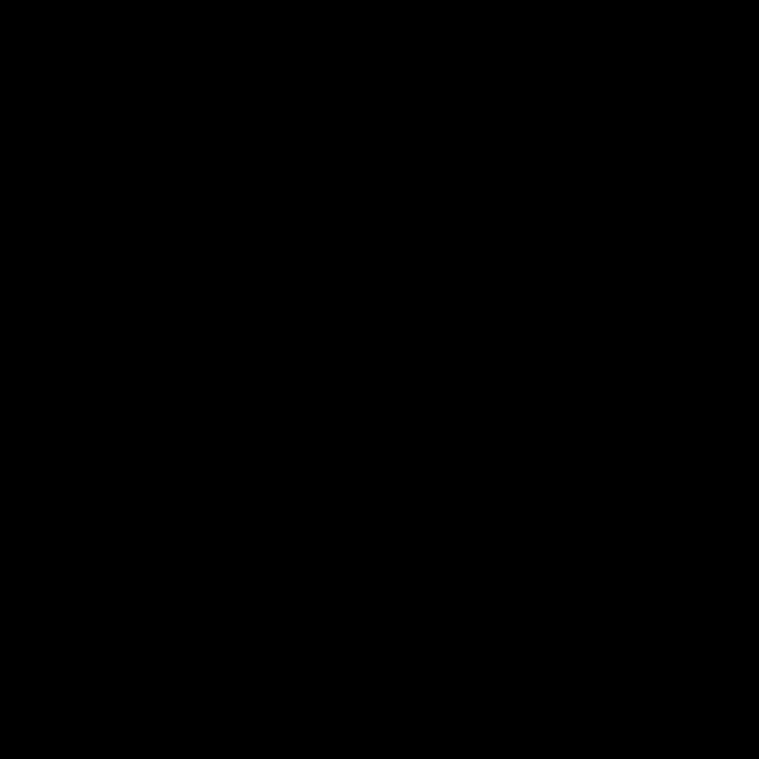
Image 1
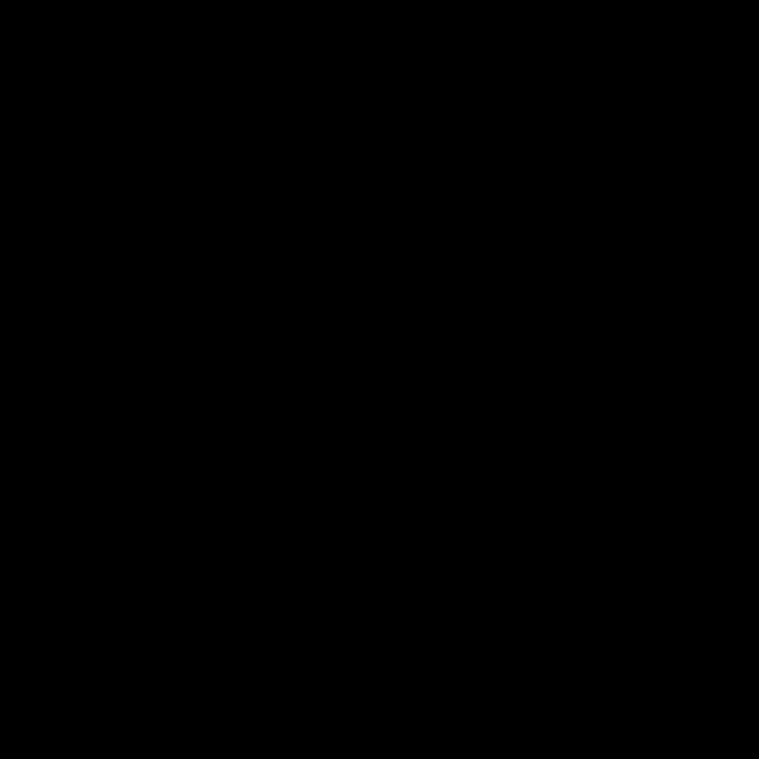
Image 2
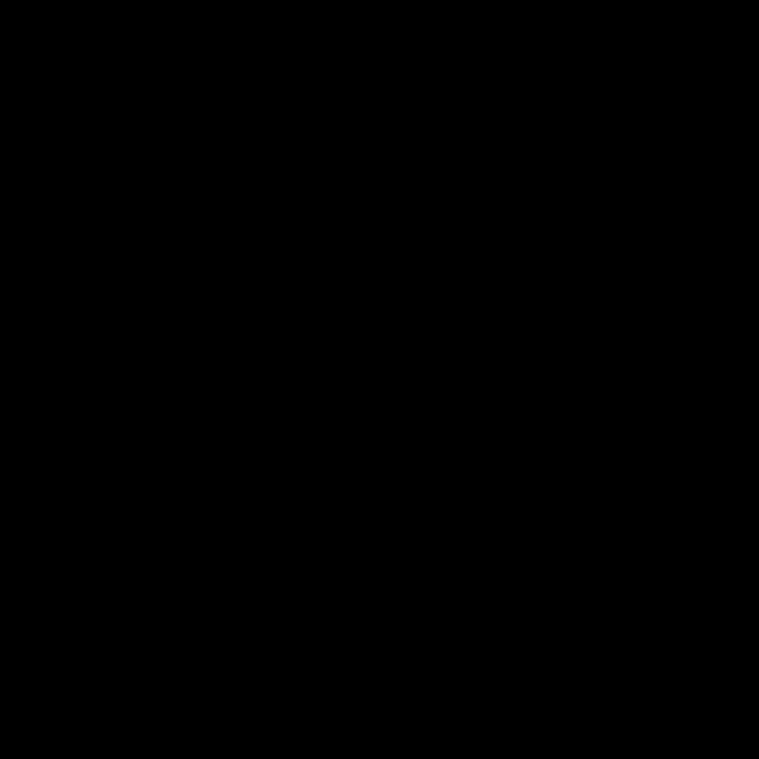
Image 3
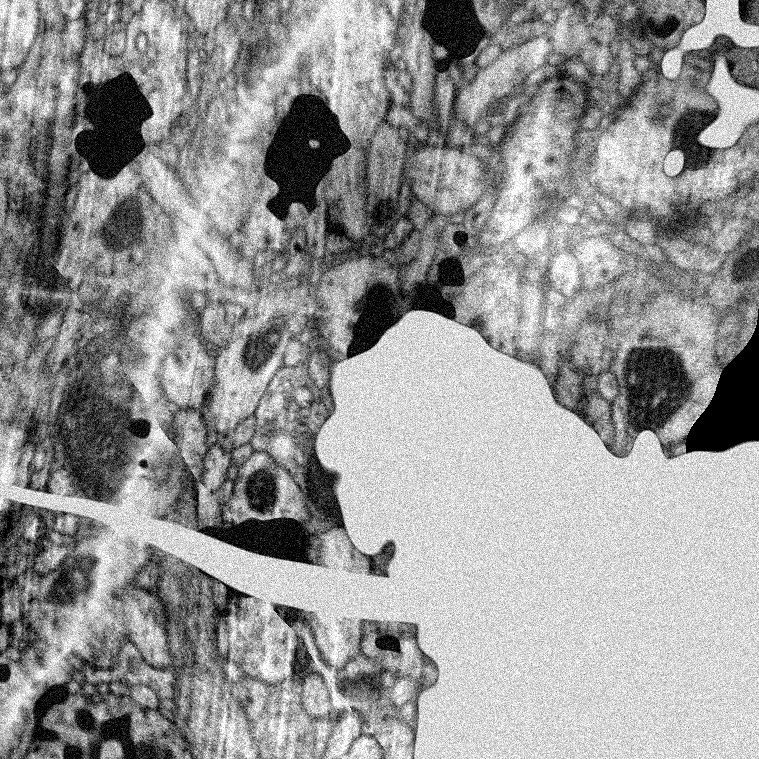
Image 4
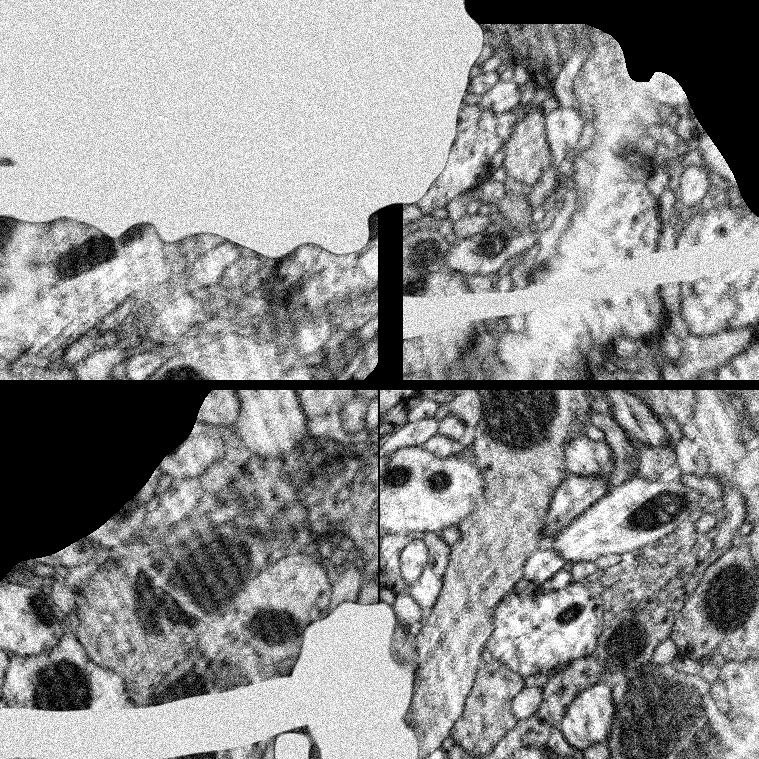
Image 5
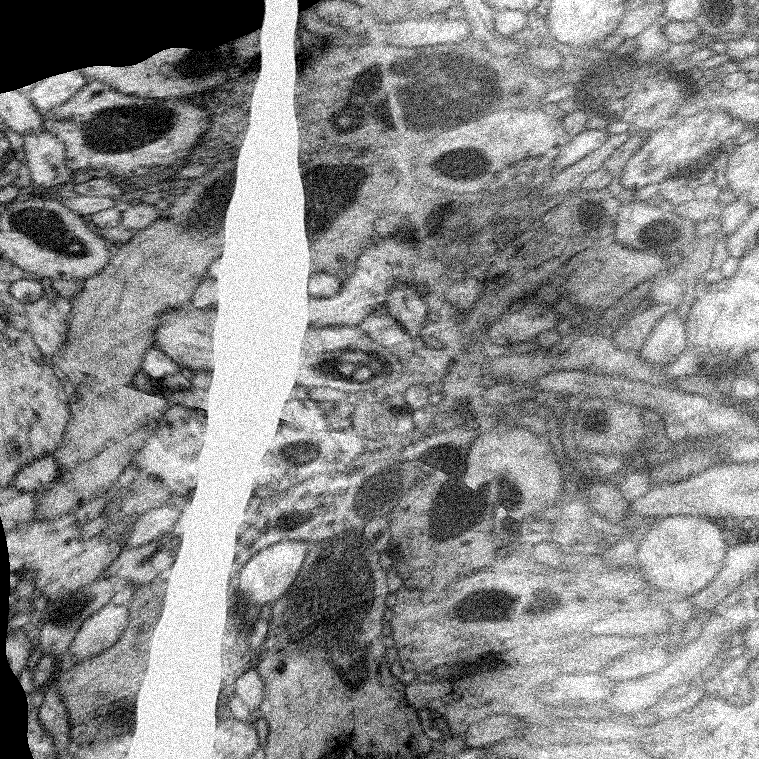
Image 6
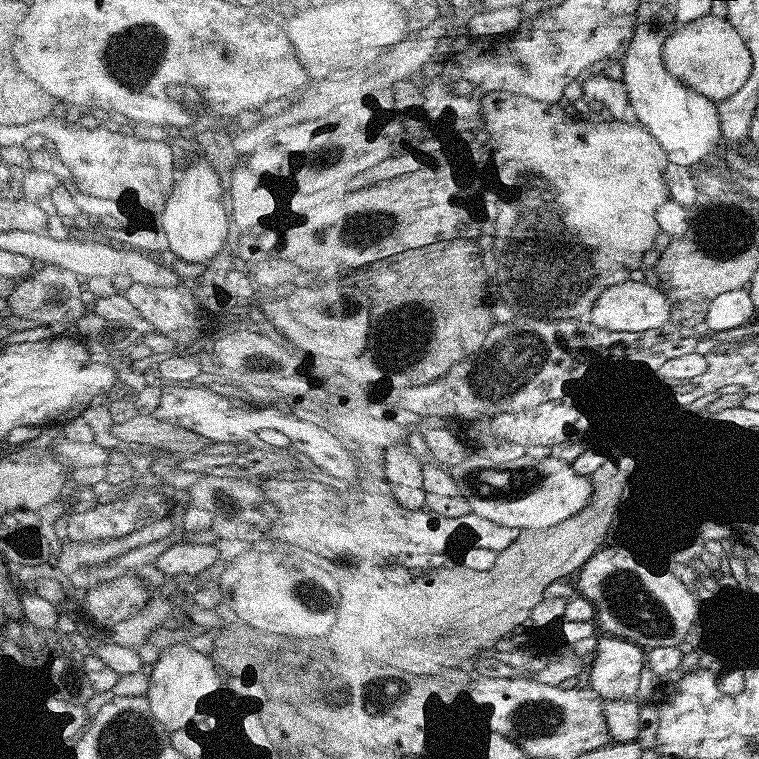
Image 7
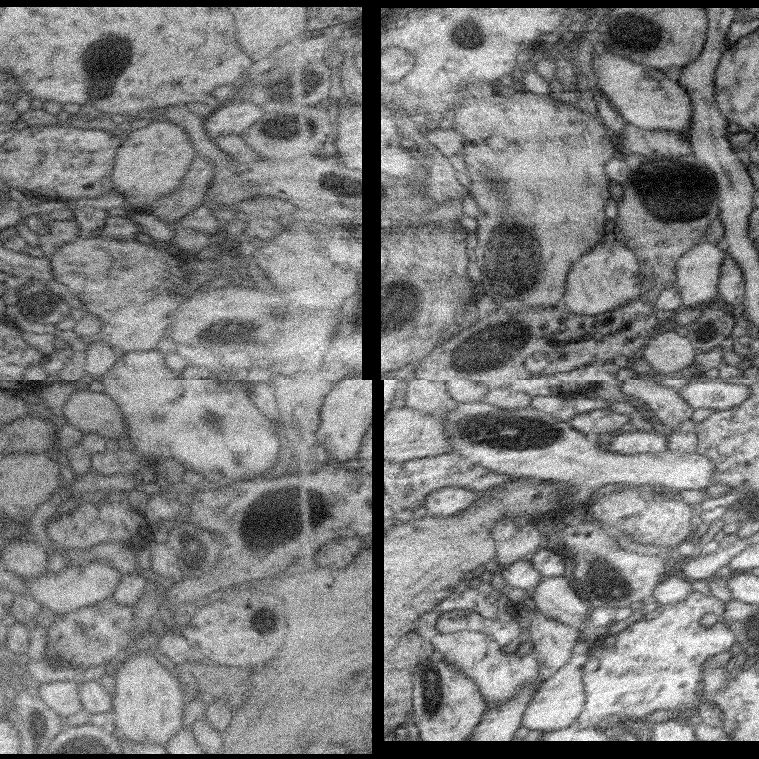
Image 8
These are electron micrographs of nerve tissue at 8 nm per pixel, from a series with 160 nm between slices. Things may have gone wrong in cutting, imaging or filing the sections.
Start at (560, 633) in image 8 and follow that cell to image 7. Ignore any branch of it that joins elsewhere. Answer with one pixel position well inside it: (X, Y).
(622, 712)

